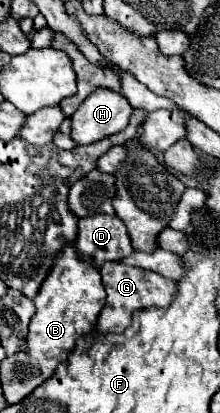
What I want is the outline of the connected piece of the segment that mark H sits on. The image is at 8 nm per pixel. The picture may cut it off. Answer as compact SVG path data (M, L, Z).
M106 87L90 93L88 99L76 109L72 119L72 137L78 145L94 143L124 131L130 123L132 105L128 99Z

